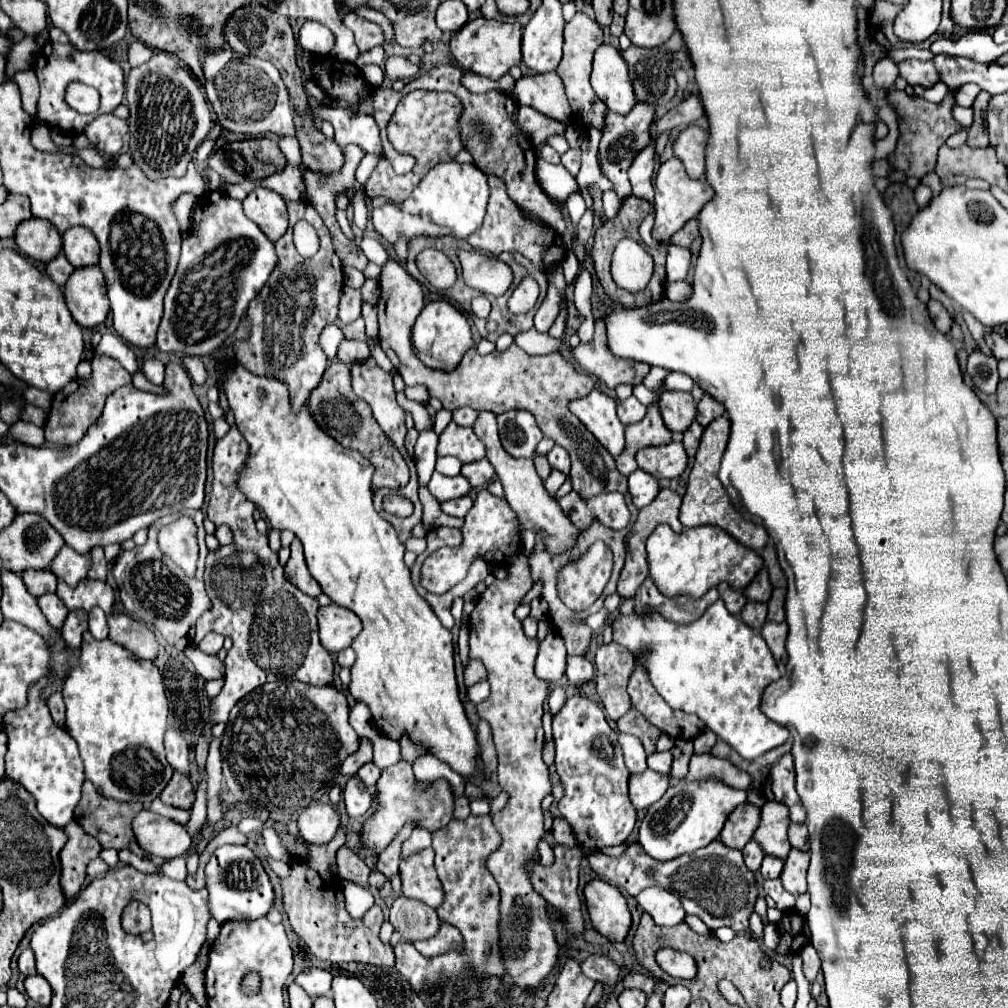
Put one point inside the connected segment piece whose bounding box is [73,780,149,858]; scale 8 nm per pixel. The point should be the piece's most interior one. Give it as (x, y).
(109, 820)

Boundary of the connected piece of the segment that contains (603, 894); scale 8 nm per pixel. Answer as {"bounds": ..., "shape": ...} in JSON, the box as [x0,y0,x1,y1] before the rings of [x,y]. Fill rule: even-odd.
{"bounds":[583,878,631,942],"shape":[[[601,878],[591,880],[583,894],[593,928],[611,942],[623,942],[631,926],[631,914],[625,896]]]}

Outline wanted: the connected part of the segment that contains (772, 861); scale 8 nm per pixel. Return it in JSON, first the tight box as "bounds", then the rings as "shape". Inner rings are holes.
{"bounds":[761,856,783,878],"shape":[[[765,856],[763,864],[761,864],[761,874],[763,878],[777,878],[783,870],[783,860],[775,858],[775,856]]]}

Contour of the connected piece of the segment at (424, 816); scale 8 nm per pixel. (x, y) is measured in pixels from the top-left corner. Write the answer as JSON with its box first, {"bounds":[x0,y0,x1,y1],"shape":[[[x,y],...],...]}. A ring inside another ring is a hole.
{"bounds":[363,734,455,854],"shape":[[[407,734],[399,738],[399,746],[401,746],[401,760],[381,772],[381,778],[377,782],[379,806],[377,806],[377,812],[373,814],[373,818],[363,826],[363,842],[373,854],[381,854],[387,848],[387,844],[397,836],[397,832],[403,828],[403,824],[409,820],[417,820],[419,826],[425,826],[431,832],[435,832],[435,830],[447,826],[453,818],[455,794],[447,780],[441,778],[441,780],[431,782],[423,790],[415,790],[417,780],[415,780],[411,766],[419,756],[429,754],[429,750],[421,744],[415,744]]]}

